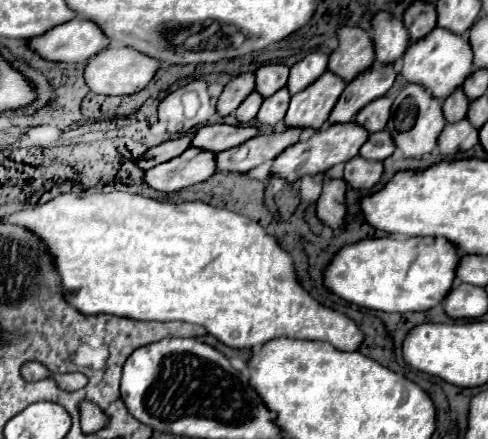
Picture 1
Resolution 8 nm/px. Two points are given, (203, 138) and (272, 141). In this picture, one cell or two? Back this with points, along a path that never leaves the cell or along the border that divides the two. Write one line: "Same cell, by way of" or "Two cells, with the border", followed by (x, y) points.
Two cells, with the border (217, 154), (220, 154), (222, 151), (231, 149), (232, 147), (240, 146), (242, 143), (247, 142), (248, 139), (255, 137), (260, 131)

